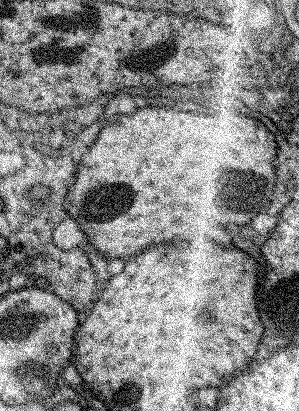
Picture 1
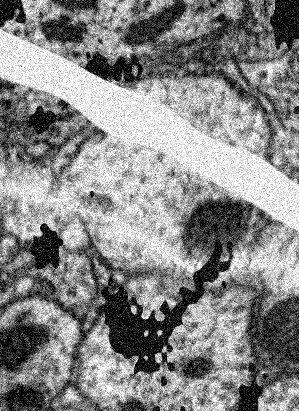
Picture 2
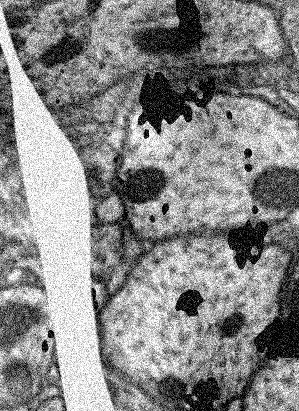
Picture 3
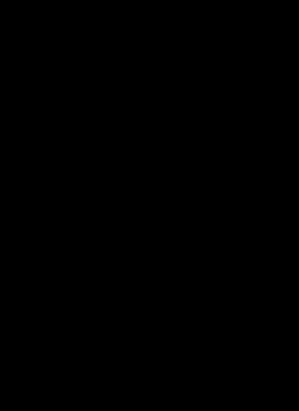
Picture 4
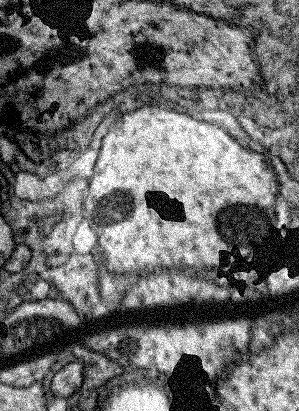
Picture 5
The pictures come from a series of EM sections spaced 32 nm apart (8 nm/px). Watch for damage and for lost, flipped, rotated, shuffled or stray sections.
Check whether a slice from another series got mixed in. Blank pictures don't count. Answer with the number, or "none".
none

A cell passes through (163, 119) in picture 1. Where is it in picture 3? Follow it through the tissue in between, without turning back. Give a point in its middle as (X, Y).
(192, 164)

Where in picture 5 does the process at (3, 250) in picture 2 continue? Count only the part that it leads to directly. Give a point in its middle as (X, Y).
(20, 260)

